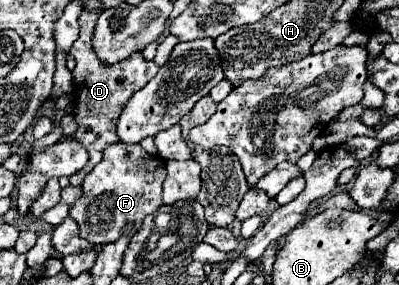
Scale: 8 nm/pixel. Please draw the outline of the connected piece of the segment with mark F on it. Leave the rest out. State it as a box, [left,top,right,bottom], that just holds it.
[69,144,165,244]

